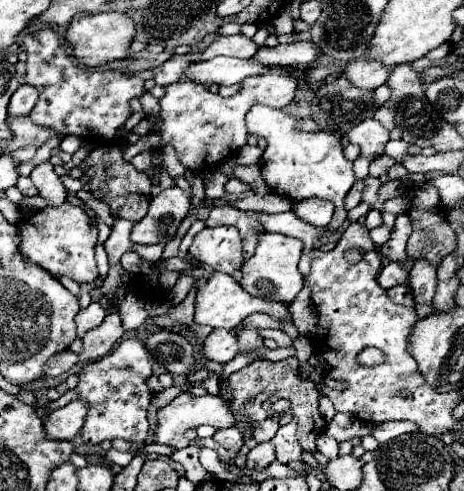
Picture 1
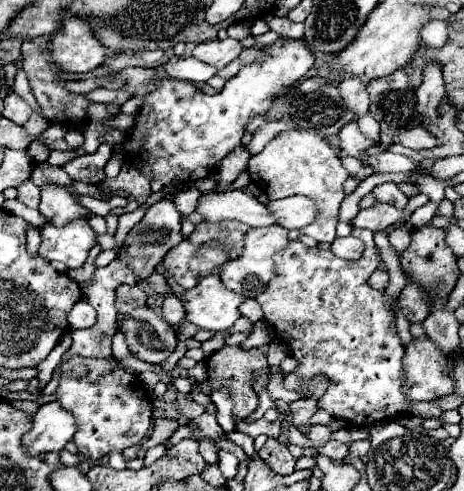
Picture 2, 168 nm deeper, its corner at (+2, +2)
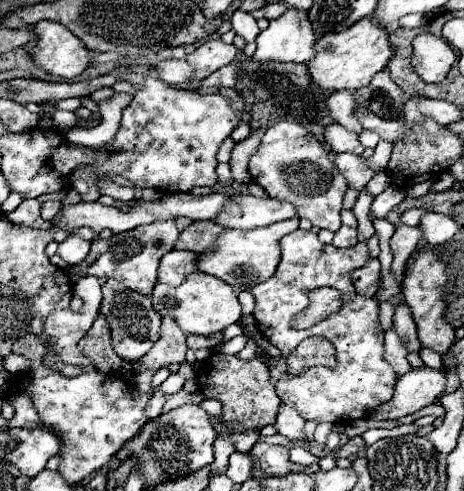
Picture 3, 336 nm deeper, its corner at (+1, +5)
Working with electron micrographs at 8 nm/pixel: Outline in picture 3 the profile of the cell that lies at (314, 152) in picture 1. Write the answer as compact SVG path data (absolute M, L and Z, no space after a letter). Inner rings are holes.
M281 121L271 125L263 133L257 153L249 159L249 173L253 181L269 193L269 197L293 203L297 217L305 217L313 225L329 231L341 227L339 213L343 209L347 181L333 167L325 147L299 123Z

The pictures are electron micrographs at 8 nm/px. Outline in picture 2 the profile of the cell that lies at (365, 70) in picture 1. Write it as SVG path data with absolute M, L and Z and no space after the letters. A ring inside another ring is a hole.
M346 76L340 84L340 96L342 100L348 104L348 108L352 108L352 112L356 112L356 116L360 118L362 114L366 114L368 110L368 82L360 80L360 76Z

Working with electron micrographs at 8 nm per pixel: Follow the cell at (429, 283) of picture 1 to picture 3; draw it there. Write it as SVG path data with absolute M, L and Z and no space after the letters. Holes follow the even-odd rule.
M405 303L395 309L395 315L393 315L393 329L397 331L397 335L399 335L401 341L407 345L409 351L419 353L421 345L419 345L419 339L417 339L415 321L413 321L413 317L411 317L411 309L407 309Z

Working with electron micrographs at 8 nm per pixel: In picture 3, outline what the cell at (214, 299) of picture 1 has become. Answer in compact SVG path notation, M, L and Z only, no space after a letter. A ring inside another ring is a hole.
M201 271L191 273L185 279L185 283L179 287L169 287L165 283L157 283L151 293L151 299L155 305L153 309L161 317L173 317L185 335L207 337L207 335L223 331L227 325L233 325L241 319L241 305L237 301L237 293L233 291L233 287L227 285L225 281L221 281L213 275L207 275L207 273L201 273ZM183 303L185 303L185 307L179 307Z

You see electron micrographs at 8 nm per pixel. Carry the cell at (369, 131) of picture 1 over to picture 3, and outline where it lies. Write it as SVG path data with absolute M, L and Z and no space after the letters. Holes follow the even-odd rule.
M333 123L329 125L329 129L325 127L325 143L331 147L333 153L353 153L353 155L361 155L365 151L365 147L359 143L359 135L357 133L349 133L345 127Z

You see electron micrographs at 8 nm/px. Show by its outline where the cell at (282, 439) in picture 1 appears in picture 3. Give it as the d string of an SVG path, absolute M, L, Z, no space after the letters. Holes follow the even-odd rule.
M257 443L251 449L251 455L255 455L261 463L261 469L269 475L285 475L291 471L291 459L289 459L289 449L279 447L279 445L269 445L269 443Z

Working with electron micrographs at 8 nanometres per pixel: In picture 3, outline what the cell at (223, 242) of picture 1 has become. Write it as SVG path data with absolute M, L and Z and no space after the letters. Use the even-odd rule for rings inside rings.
M169 251L163 255L161 263L159 263L159 275L157 275L157 281L159 283L167 283L167 285L181 285L181 281L197 271L195 269L195 261L197 261L197 253L193 251Z

